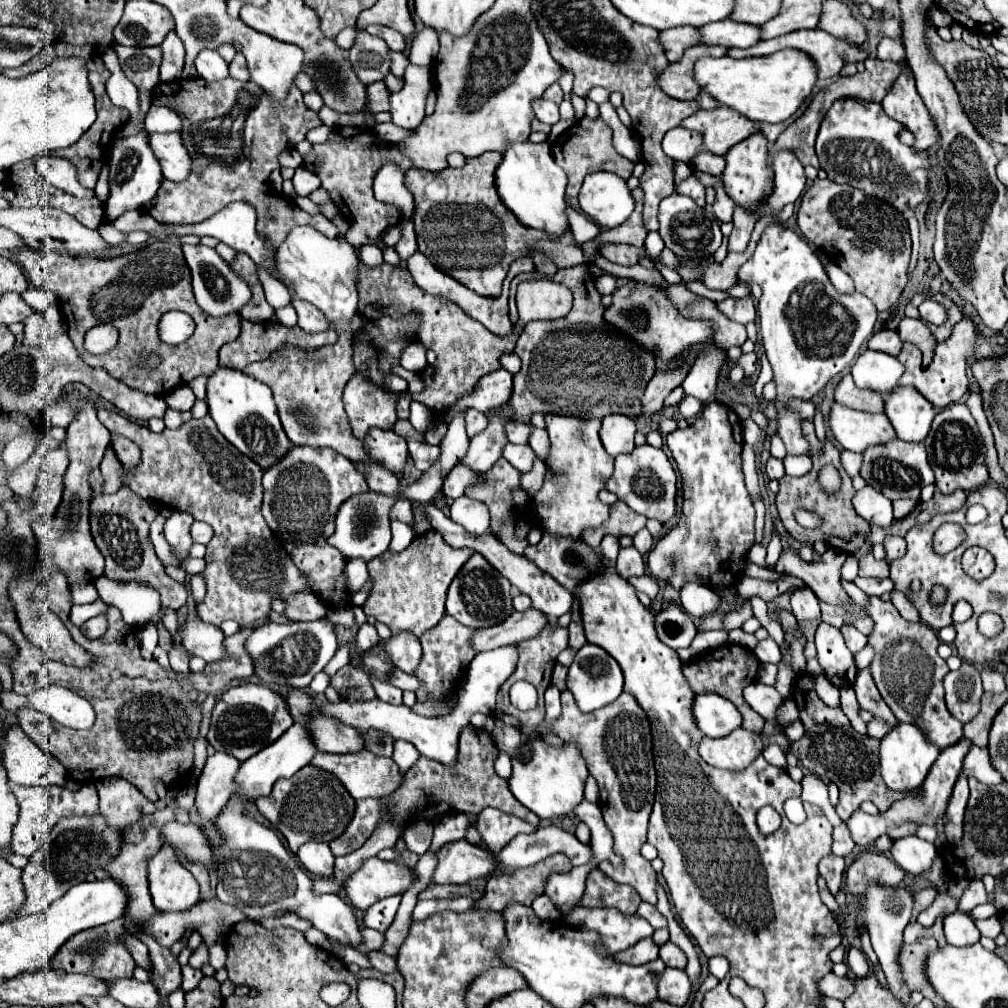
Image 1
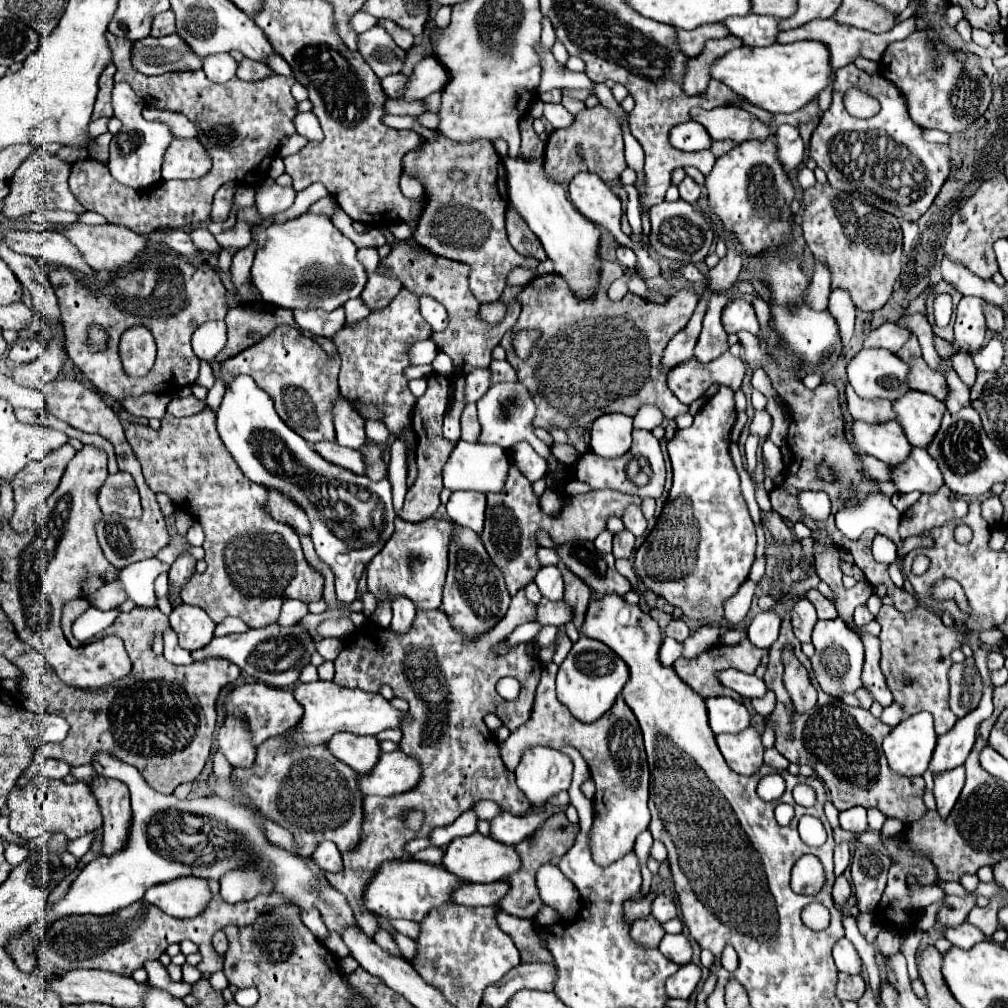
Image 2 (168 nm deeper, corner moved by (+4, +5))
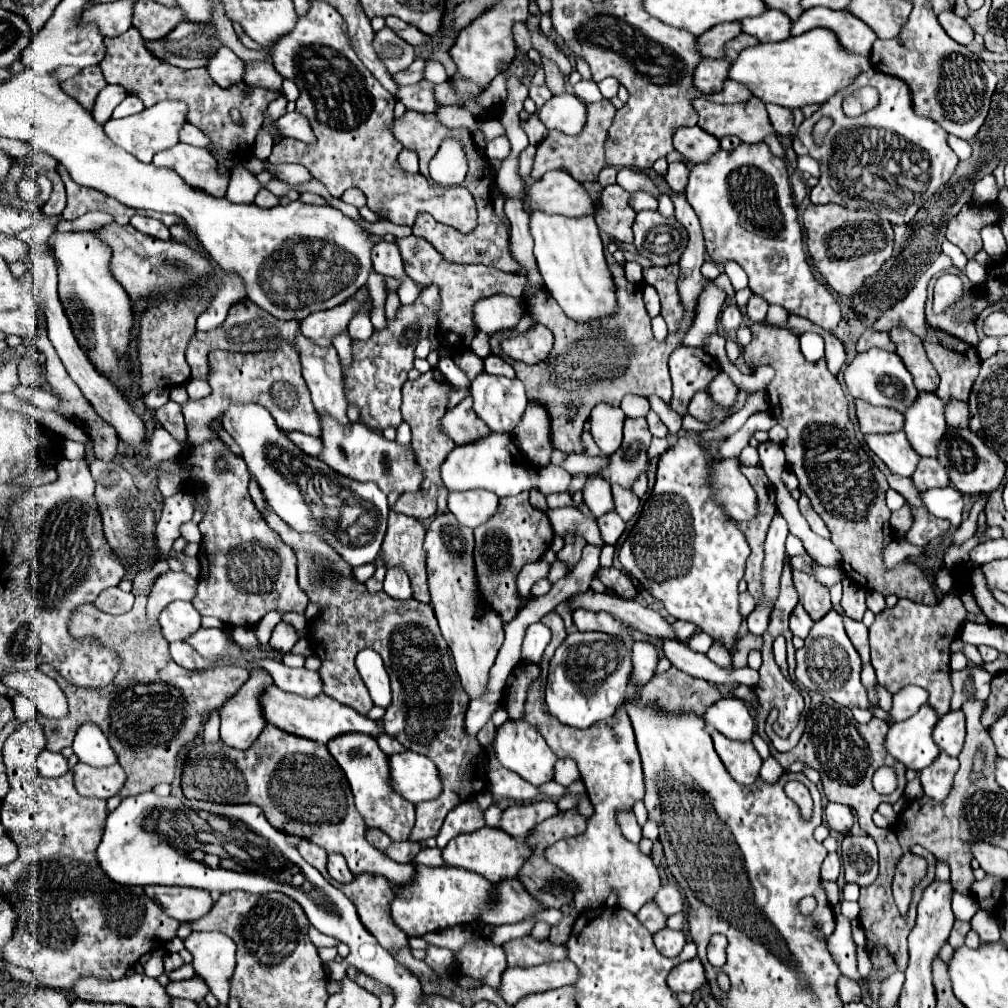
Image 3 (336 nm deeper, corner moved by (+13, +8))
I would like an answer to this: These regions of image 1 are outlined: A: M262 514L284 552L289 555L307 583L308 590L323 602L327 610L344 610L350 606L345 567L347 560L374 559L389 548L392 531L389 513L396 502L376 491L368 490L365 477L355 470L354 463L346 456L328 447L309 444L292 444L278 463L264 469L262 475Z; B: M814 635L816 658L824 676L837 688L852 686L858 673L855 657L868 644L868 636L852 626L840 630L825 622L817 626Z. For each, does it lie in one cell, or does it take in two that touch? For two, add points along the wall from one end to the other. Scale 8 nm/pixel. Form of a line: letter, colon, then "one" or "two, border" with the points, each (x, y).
A: two, border (368, 490), (350, 497), (338, 509), (334, 520), (334, 533), (327, 540), (347, 559)
B: two, border (840, 630), (844, 643), (854, 657)

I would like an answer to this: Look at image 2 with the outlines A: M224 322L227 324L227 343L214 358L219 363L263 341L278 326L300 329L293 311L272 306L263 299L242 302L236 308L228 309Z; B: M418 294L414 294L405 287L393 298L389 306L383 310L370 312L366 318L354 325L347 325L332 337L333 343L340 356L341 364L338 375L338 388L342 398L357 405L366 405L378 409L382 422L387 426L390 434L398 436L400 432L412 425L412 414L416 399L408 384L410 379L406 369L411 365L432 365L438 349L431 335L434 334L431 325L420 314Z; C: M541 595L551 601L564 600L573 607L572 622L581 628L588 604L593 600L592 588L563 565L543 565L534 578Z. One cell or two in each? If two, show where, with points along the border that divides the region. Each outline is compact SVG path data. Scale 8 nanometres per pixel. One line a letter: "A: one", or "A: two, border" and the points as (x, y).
A: one
B: two, border (429, 338), (416, 341), (410, 347), (408, 358), (412, 364)
C: two, border (559, 566), (564, 583), (564, 598)

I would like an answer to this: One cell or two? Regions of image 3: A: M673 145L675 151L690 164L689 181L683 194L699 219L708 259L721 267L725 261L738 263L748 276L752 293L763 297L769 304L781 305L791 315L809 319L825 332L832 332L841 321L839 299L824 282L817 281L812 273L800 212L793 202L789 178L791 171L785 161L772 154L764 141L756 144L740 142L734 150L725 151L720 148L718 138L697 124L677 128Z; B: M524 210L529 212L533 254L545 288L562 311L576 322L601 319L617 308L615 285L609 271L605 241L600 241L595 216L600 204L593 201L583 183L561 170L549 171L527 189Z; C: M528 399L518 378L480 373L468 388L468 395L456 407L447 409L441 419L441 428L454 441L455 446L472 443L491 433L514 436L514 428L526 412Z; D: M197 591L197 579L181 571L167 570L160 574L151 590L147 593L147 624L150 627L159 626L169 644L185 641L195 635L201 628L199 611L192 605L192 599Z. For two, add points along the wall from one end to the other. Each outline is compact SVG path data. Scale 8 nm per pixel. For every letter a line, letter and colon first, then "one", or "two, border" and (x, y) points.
A: two, border (720, 149), (705, 161), (693, 162), (690, 165)
B: two, border (529, 212), (532, 209), (539, 209), (571, 217), (588, 214), (594, 216)
C: two, border (468, 394), (472, 400), (472, 409), (491, 432)
D: two, border (190, 602), (180, 599), (169, 602), (158, 613), (158, 624)

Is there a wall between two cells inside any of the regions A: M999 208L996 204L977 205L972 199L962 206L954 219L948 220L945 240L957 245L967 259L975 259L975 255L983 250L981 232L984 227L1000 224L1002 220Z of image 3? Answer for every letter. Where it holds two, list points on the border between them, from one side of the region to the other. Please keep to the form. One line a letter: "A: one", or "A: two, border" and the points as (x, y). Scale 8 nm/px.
A: one

